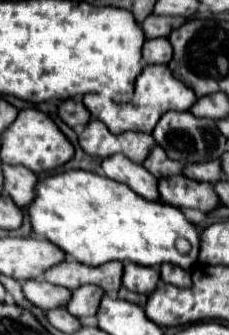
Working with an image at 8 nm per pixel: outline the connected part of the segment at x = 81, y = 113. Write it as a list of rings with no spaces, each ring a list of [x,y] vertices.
[[[68,98],[62,100],[58,104],[58,116],[62,118],[62,122],[66,122],[70,128],[74,126],[84,126],[90,120],[90,112],[86,110],[86,106],[82,104],[80,98]]]

